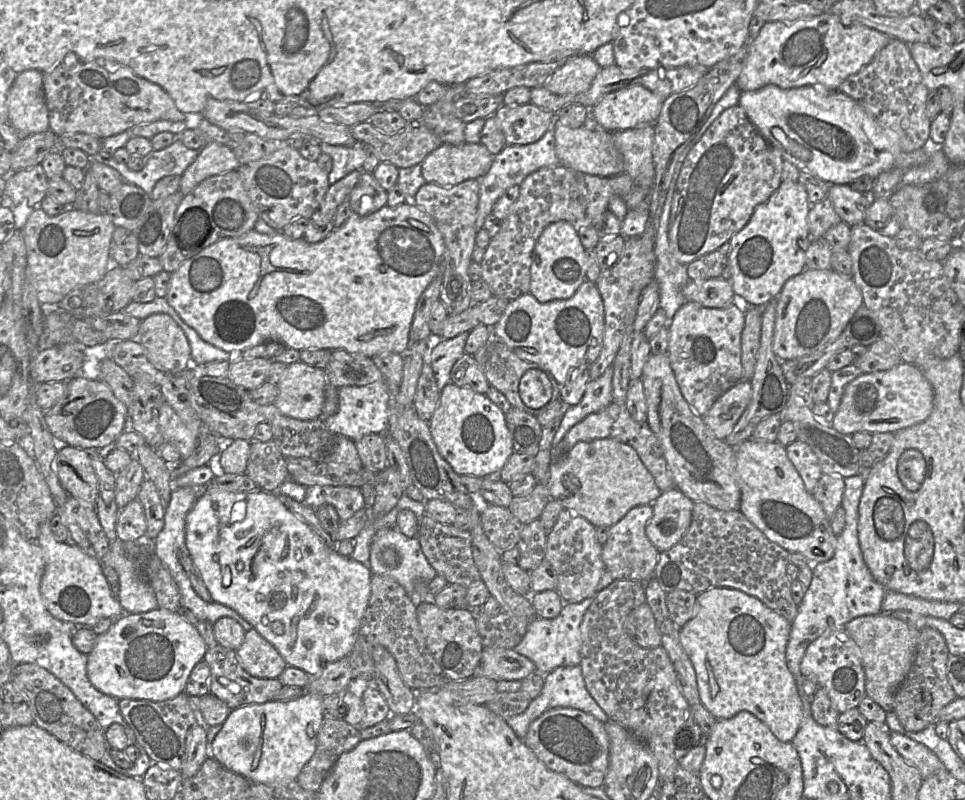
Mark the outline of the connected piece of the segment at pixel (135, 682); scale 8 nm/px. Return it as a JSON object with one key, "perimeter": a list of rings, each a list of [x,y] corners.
{"perimeter":[[[158,606],[146,612],[124,613],[106,632],[98,635],[94,648],[88,654],[87,676],[97,690],[117,700],[164,701],[185,691],[191,671],[198,662],[204,660],[207,648],[196,626],[177,612]]]}

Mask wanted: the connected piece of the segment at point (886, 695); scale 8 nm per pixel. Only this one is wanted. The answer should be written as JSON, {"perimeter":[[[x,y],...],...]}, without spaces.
{"perimeter":[[[890,613],[857,617],[848,622],[844,629],[861,651],[867,696],[886,712],[893,712],[895,693],[912,667],[920,631],[893,618]]]}

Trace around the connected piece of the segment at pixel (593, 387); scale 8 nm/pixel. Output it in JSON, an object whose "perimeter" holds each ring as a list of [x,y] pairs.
{"perimeter":[[[613,364],[595,380],[590,380],[586,386],[585,393],[577,405],[566,406],[563,419],[558,428],[552,446],[556,447],[564,438],[566,433],[587,415],[601,411],[612,402],[612,379]]]}

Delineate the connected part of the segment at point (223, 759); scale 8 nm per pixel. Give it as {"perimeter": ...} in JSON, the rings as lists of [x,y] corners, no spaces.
{"perimeter":[[[306,693],[296,700],[274,699],[232,709],[210,745],[210,755],[251,783],[297,780],[316,750],[317,736],[324,720],[323,698],[317,693]]]}

